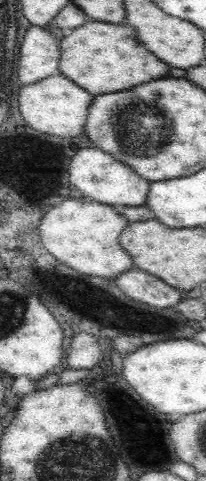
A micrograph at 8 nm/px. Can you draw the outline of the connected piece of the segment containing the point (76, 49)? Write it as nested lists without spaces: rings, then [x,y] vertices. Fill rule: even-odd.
[[[88,19],[62,40],[59,72],[93,96],[110,94],[112,90],[125,91],[128,86],[140,86],[140,82],[170,78],[171,66],[160,62],[157,56],[146,50],[146,46],[140,46],[136,36],[136,30],[127,24],[115,25]]]

